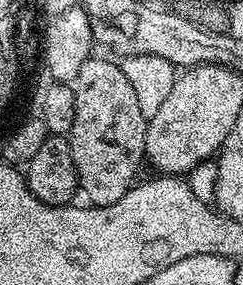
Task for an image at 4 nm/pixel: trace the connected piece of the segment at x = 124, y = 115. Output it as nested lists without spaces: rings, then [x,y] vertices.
[[[91,58],[79,70],[79,74],[71,82],[75,94],[75,122],[68,134],[71,146],[71,158],[75,162],[77,182],[82,193],[88,195],[86,200],[92,207],[114,205],[123,198],[123,194],[131,191],[138,183],[137,171],[146,163],[144,152],[144,136],[147,117],[139,108],[139,101],[135,98],[134,87],[127,80],[125,68],[112,64],[109,60]]]

